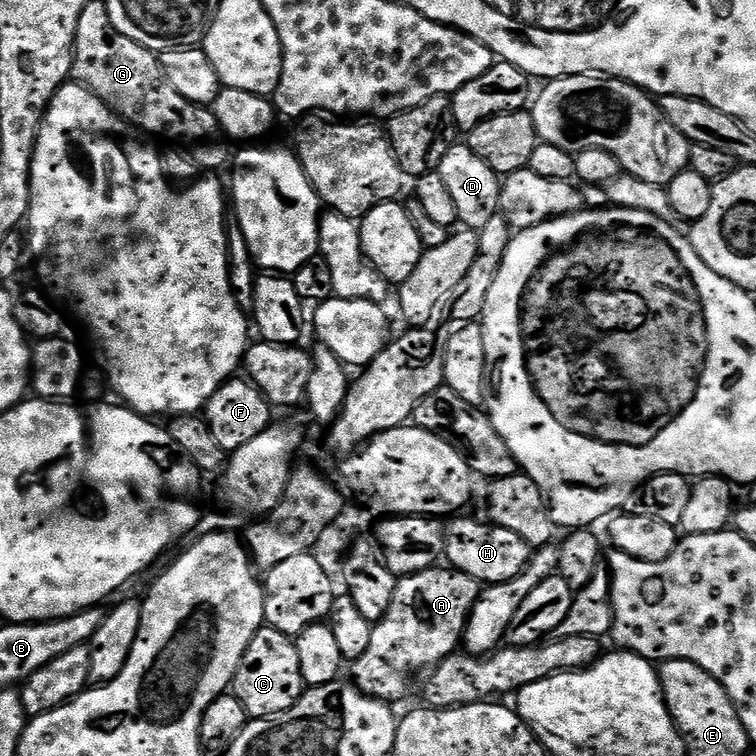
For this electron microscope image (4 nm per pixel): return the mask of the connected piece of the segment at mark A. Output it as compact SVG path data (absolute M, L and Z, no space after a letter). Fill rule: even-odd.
M433 566L401 576L394 599L383 620L373 627L370 646L362 658L351 661L351 683L375 700L397 702L408 692L412 672L431 670L461 647L474 602L478 602L480 581L451 566ZM457 647L457 648L456 648ZM424 668L424 669L423 669Z

